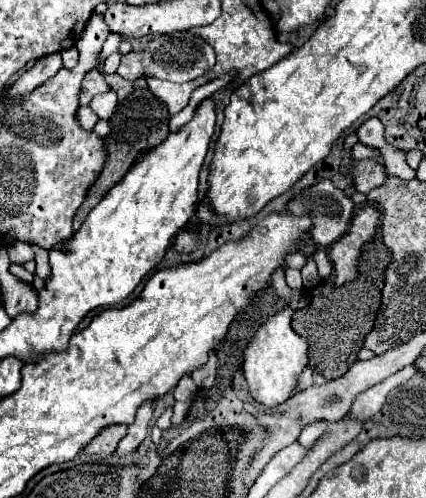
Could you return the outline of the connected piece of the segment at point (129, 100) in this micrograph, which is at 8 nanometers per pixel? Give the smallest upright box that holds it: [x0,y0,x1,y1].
[72,74,170,232]

